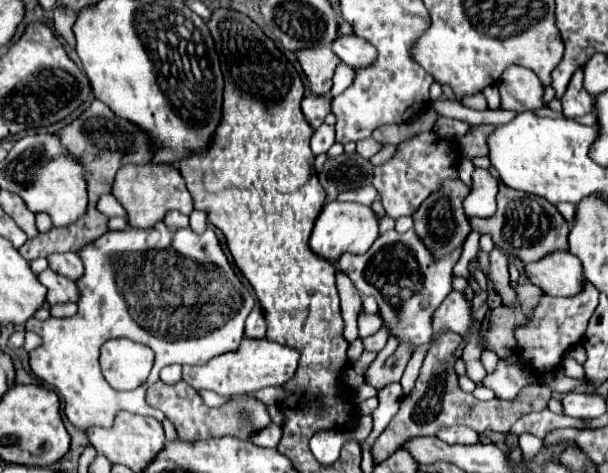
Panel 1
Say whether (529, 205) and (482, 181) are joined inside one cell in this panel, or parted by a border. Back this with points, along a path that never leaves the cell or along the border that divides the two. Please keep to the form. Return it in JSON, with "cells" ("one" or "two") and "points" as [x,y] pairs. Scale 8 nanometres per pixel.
{"cells":"two","points":[[469,218],[492,217],[492,215],[494,215],[494,213],[496,213],[497,211],[497,196],[499,193],[499,186],[503,184]]}

